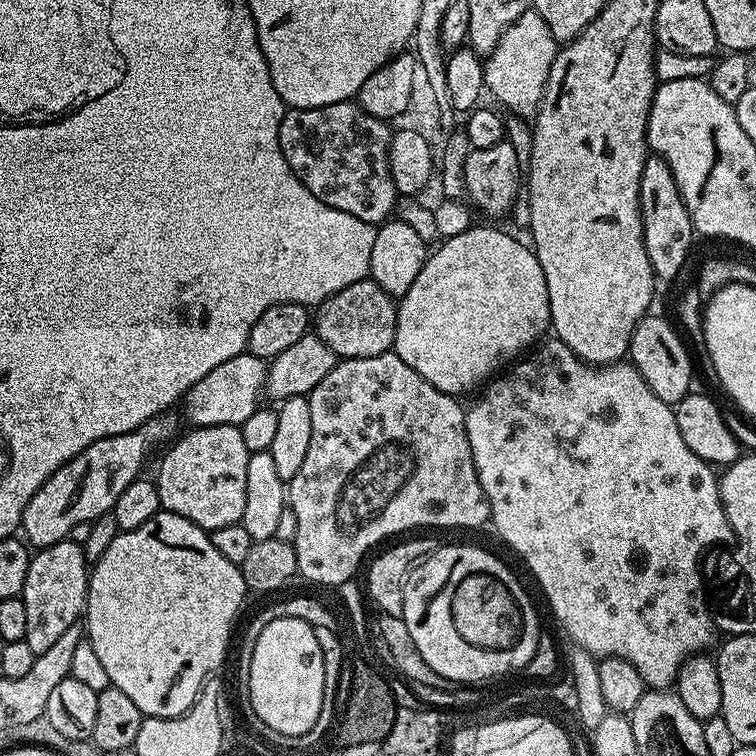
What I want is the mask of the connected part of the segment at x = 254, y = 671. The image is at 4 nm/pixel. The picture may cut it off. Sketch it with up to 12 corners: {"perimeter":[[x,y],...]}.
{"perimeter":[[274,618],[250,658],[250,705],[282,735],[324,710],[324,648]]}

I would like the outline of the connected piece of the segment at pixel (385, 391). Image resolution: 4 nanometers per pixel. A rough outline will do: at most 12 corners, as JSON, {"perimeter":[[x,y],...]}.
{"perimeter":[[395,351],[307,395],[296,570],[480,528],[465,405]]}

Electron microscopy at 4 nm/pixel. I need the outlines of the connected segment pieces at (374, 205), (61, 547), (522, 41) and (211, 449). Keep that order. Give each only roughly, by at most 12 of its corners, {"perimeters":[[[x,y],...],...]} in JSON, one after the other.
{"perimeters":[[[343,100],[288,108],[280,149],[314,198],[379,226],[393,129]],[[70,539],[29,559],[24,641],[41,656],[85,615],[90,561]],[[523,12],[484,60],[484,87],[535,117],[558,41]],[[239,427],[188,431],[155,473],[161,509],[209,534],[239,524]]]}

